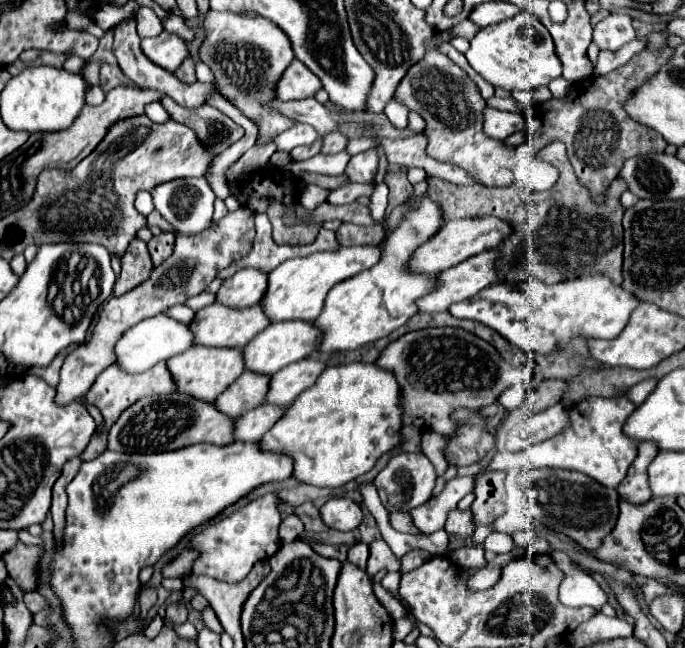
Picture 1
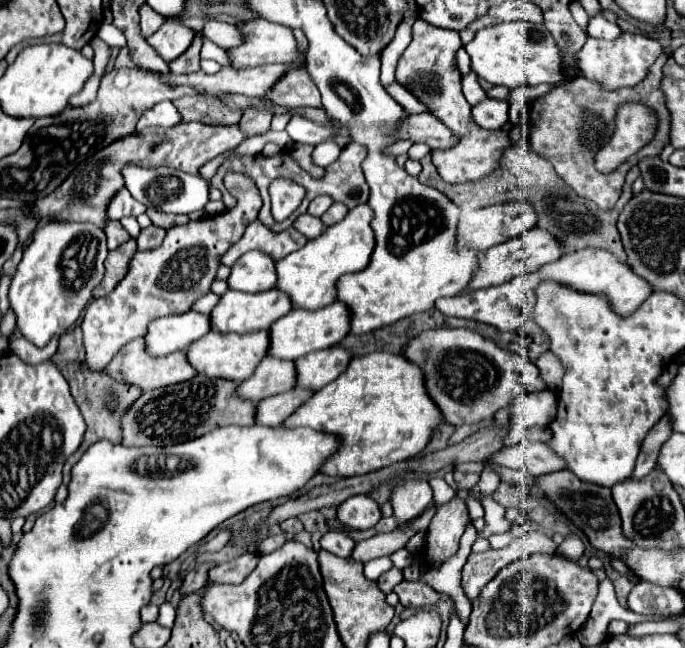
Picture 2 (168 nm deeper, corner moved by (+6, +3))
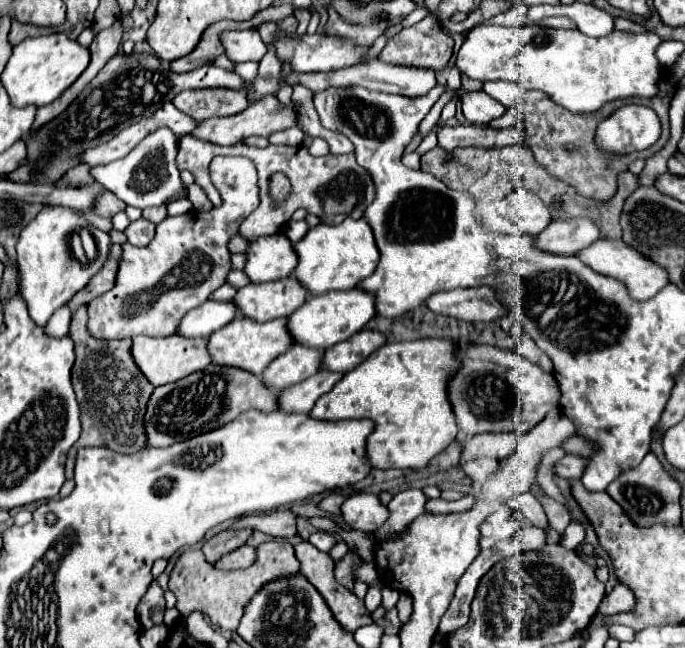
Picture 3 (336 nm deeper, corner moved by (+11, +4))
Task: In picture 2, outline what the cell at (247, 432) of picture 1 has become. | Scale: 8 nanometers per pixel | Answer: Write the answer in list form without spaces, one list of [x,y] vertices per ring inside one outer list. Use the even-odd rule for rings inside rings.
[[[292,388],[278,396],[270,396],[258,402],[256,408],[256,424],[262,426],[280,426],[298,406],[302,406],[314,392],[312,390],[298,390]]]

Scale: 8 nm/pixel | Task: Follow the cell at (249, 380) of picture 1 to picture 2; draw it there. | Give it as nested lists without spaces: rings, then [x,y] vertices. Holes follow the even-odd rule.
[[[266,356],[256,368],[256,372],[240,384],[238,394],[246,400],[258,402],[268,396],[294,388],[294,382],[296,382],[296,370],[292,360]]]

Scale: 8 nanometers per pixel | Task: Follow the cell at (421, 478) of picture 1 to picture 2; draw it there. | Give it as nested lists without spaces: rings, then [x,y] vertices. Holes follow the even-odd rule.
[[[396,478],[396,488],[390,502],[398,526],[406,526],[428,508],[432,502],[432,488],[420,478]]]

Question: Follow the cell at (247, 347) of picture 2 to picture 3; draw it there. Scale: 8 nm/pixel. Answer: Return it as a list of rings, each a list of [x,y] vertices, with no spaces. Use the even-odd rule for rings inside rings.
[[[235,317],[231,323],[227,323],[225,327],[221,327],[219,331],[215,331],[209,341],[207,341],[207,349],[211,355],[211,361],[215,365],[225,365],[225,367],[237,367],[243,371],[249,371],[253,375],[261,375],[263,369],[281,353],[285,353],[293,341],[287,333],[287,319],[273,319],[273,321],[265,321],[265,323],[253,323],[251,319],[243,319],[243,317]]]

